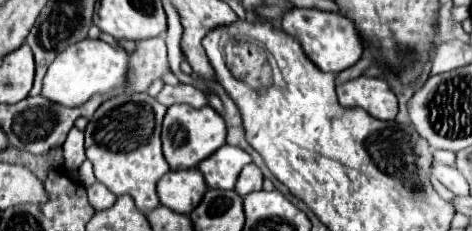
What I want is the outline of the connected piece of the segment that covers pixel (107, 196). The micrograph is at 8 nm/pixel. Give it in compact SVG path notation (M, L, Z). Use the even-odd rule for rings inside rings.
M95 182L93 186L87 188L87 194L89 194L89 202L95 210L103 210L103 208L111 208L117 200L117 196L113 192L107 190L105 184L101 182Z

